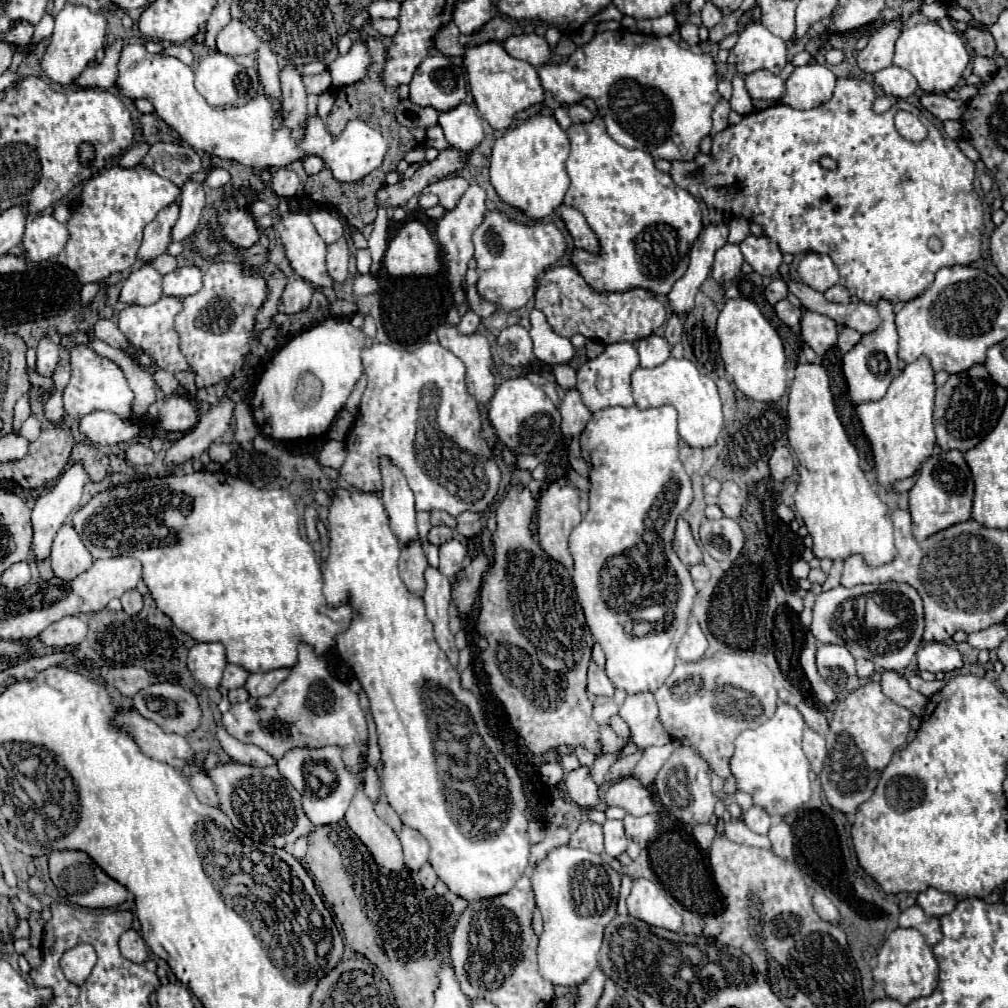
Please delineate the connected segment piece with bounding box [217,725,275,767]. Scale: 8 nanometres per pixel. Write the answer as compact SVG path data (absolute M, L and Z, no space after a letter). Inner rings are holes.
M221 725L217 727L217 739L223 747L223 751L235 761L235 763L241 763L241 765L253 765L253 767L269 767L269 765L275 765L275 759L261 751L261 747L255 747L255 745L247 745L247 743L241 743L237 739L233 739Z

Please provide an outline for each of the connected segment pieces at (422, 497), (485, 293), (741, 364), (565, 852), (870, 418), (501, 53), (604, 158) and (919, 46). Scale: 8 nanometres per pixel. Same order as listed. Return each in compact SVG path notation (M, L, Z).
M383 326L378 328L374 338L366 338L366 341L361 361L367 373L367 389L361 399L361 411L355 417L353 429L349 431L351 435L347 433L345 439L347 459L339 471L341 479L359 491L379 493L383 489L379 457L387 457L403 471L411 491L415 493L417 511L447 511L453 517L463 511L485 511L499 491L501 471L481 435L481 417L477 401L465 383L463 361L438 342L420 341L411 345L395 343Z
M491 211L473 233L475 261L477 261L477 291L485 301L491 301L507 311L523 307L535 295L537 277L557 263L567 253L565 239L553 223L545 225L519 225L509 221L503 213Z
M729 299L717 319L717 339L721 359L737 389L755 401L777 401L785 389L785 351L777 331L763 317L759 307L745 299Z
M563 845L537 863L531 883L545 923L537 949L539 971L553 985L579 987L599 965L597 953L603 941L603 929L617 915L621 877L599 855Z
M925 357L907 365L899 377L887 389L887 395L875 403L863 403L857 407L857 415L863 433L869 439L877 483L891 489L895 481L903 481L913 475L927 457L933 455L935 433L933 433L933 369Z
M499 43L465 49L465 65L475 105L493 129L507 129L513 123L515 113L525 111L535 103L543 103L545 91L541 87L537 69L531 63L513 59Z
M595 115L595 119L591 123L579 123L579 125L571 125L567 129L567 135L569 135L569 141L571 141L571 153L569 153L569 159L567 159L567 171L569 171L569 177L571 177L571 185L569 185L569 191L565 193L565 203L569 203L571 207L575 207L577 211L581 211L585 215L585 221L589 223L589 227L593 229L593 233L597 235L599 239L599 253L585 253L585 249L575 248L569 254L570 265L579 271L579 275L589 283L589 287L597 293L625 293L629 289L645 289L645 291L651 291L651 293L657 293L657 295L667 295L673 287L673 283L677 279L683 277L683 273L687 271L687 263L689 263L689 249L693 245L693 241L699 237L699 233L703 231L703 223L701 223L701 207L699 203L681 187L677 187L673 183L673 179L655 169L653 165L653 157L641 149L625 149L623 145L615 143L607 131L605 131L605 123L599 115Z
M925 21L911 27L903 27L895 43L893 65L913 73L925 93L947 93L959 83L969 59L971 57L967 53L967 45L961 33L947 33L935 21Z

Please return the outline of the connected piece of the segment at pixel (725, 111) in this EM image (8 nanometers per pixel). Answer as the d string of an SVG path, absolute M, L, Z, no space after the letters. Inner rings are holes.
M721 99L721 101L717 103L717 107L715 107L715 111L712 113L711 138L713 138L716 133L719 133L719 131L723 131L723 129L729 125L729 123L727 123L727 115L729 115L729 111L731 111L729 101Z

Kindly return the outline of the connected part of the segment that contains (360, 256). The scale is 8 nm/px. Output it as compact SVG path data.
M367 248L358 249L355 259L357 271L359 271L361 275L367 275L369 273L369 267L371 267L369 250Z

